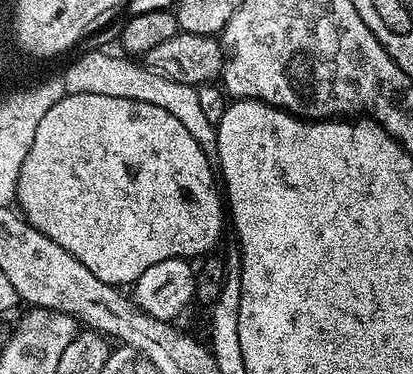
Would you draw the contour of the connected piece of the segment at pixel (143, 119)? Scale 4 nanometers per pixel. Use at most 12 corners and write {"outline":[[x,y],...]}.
{"outline":[[67,93],[17,208],[133,286],[222,237],[215,166],[152,103]]}

